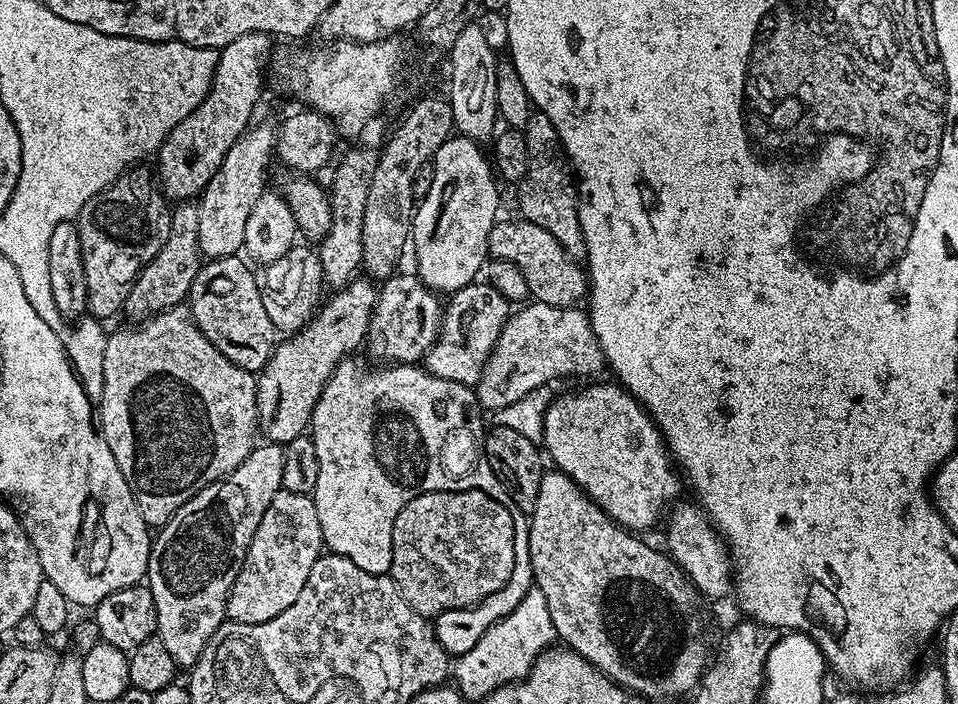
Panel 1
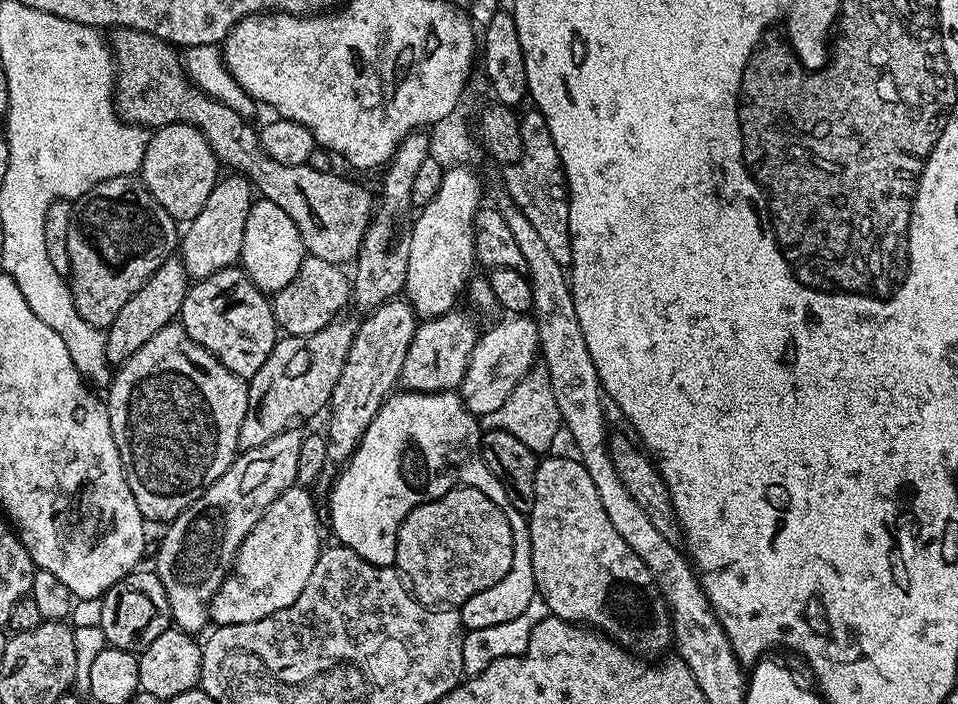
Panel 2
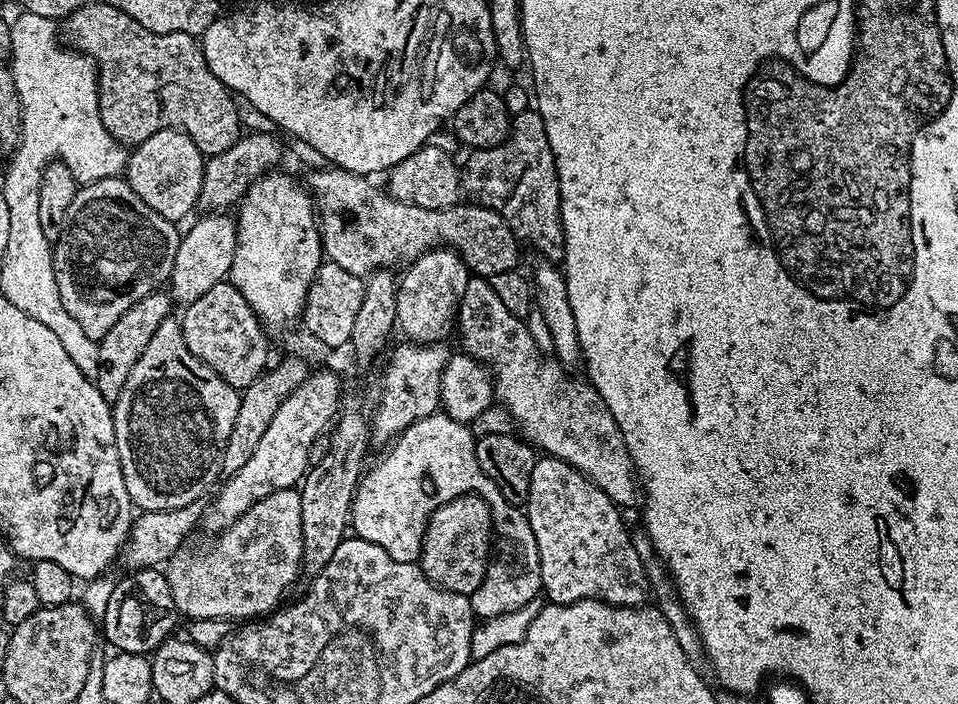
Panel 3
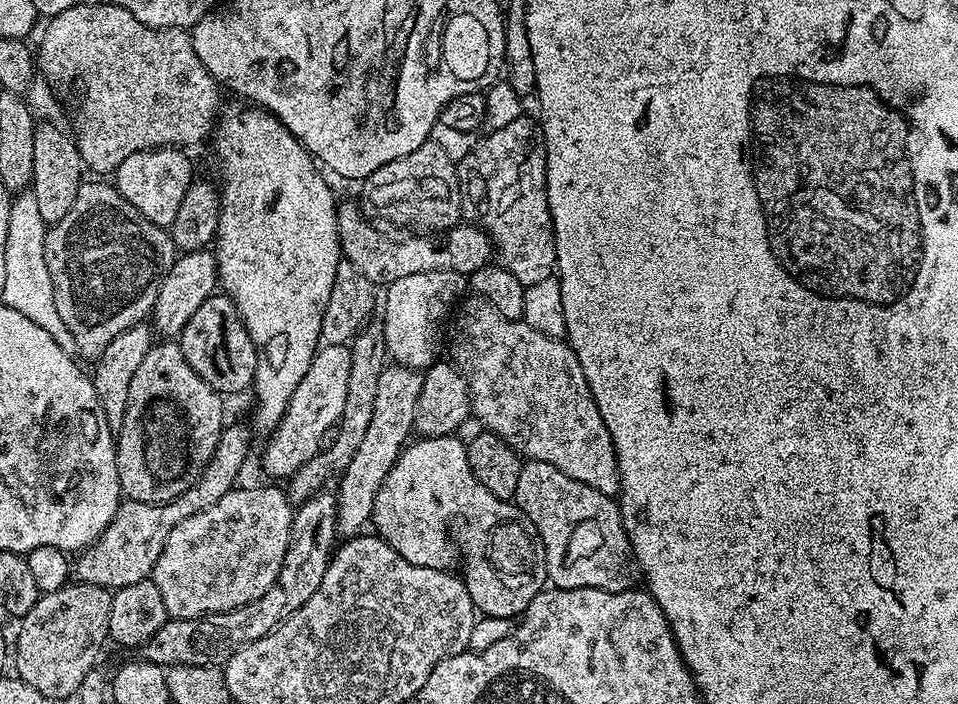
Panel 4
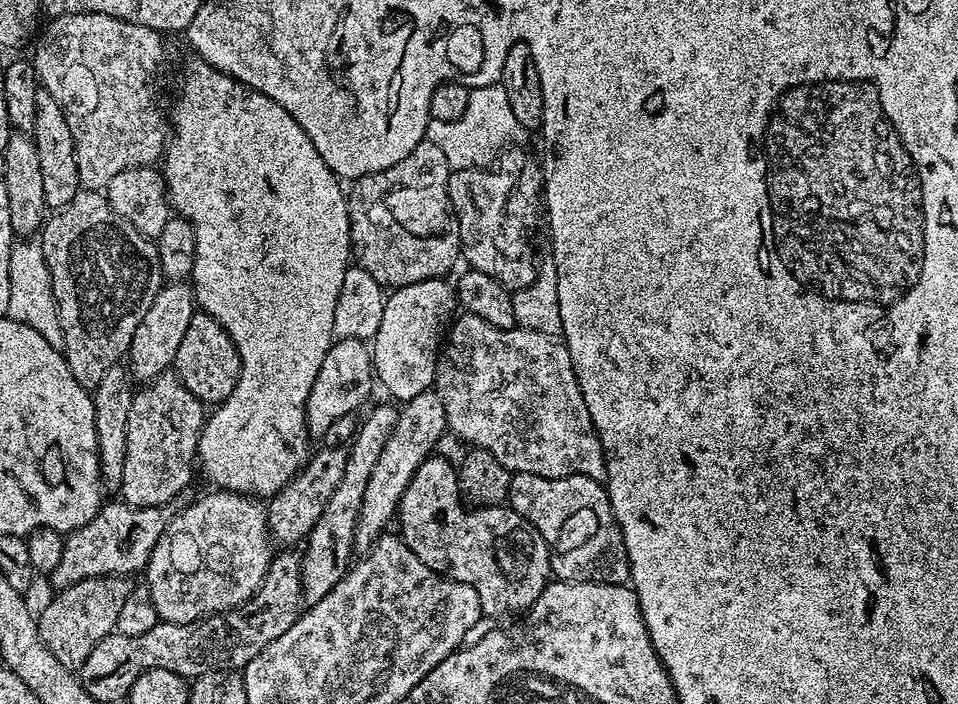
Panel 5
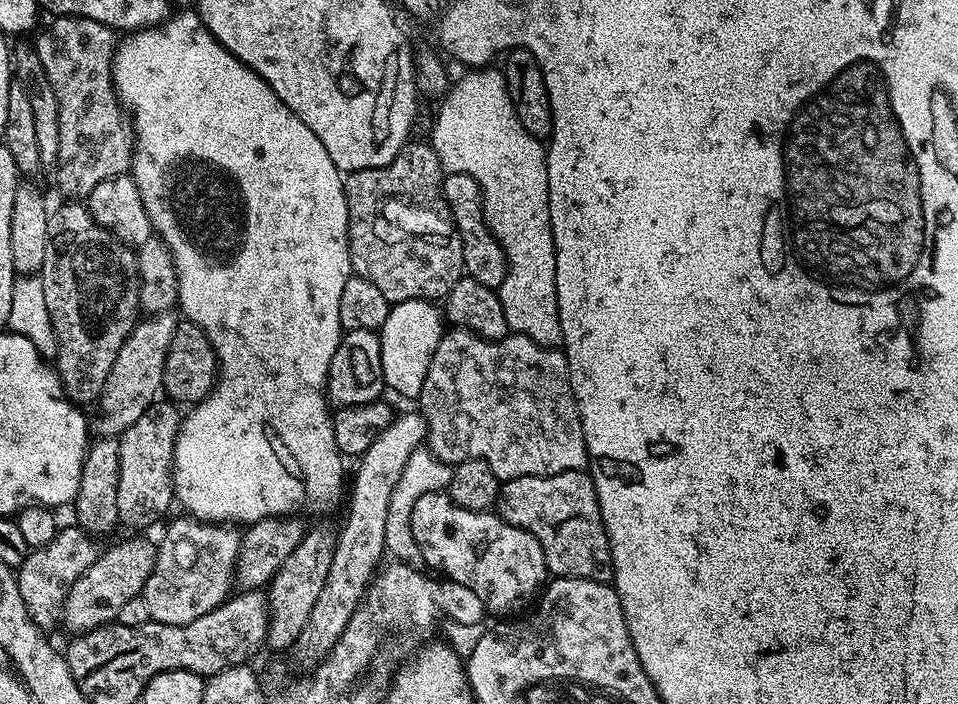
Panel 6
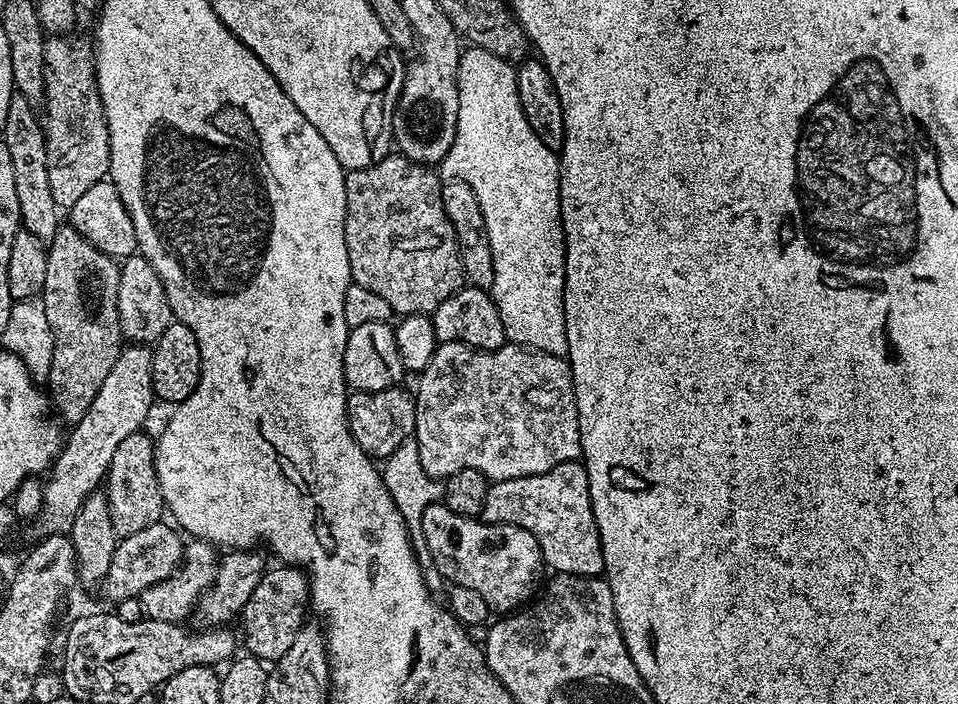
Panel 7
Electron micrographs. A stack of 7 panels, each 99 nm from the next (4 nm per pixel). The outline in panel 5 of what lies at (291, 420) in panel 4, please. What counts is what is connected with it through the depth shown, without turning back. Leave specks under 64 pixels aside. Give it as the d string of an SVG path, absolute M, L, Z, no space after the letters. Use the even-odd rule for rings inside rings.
M337 339L330 346L326 358L322 358L322 366L318 370L318 378L314 378L314 386L310 386L310 394L306 398L304 407L304 420L308 424L308 434L312 438L322 438L330 425L338 418L353 415L356 407L367 398L374 388L374 369L372 367L371 347L363 340L341 340Z

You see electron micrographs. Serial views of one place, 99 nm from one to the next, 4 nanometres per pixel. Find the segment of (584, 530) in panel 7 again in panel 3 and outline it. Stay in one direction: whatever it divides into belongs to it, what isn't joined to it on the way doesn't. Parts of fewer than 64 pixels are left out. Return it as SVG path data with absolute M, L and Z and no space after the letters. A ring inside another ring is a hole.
M547 454L541 455L534 466L534 474L530 474L530 494L526 505L526 515L530 530L534 530L534 538L538 542L538 558L542 566L542 582L540 587L543 595L553 604L573 604L579 600L604 600L607 604L617 604L619 608L634 608L645 603L649 599L650 585L644 573L644 564L638 558L638 550L634 550L630 528L624 525L621 509L606 495L594 481L588 480L574 466L570 466L565 460L559 460Z

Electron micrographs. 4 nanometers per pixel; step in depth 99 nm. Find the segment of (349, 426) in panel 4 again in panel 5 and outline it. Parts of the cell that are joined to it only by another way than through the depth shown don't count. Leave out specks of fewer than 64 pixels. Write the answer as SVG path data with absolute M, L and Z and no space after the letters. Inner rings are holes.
M324 446L321 449L321 452L313 451L309 455L308 463L297 472L296 477L286 482L286 486L282 486L282 490L275 492L267 501L268 531L277 545L280 543L280 546L296 546L296 543L299 545L307 541L309 534L314 530L314 522L322 518L326 502L330 502L338 482L342 482L342 474L346 471L347 447Z

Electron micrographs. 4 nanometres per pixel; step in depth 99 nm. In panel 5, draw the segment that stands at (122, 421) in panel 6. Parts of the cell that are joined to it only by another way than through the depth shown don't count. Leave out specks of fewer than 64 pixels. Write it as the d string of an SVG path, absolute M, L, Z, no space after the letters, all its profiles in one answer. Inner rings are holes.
M168 282L150 302L150 310L146 310L142 322L138 322L138 330L134 330L132 341L128 347L126 367L136 382L147 382L156 376L163 376L173 367L178 346L190 327L190 318L198 310L196 293L187 283Z

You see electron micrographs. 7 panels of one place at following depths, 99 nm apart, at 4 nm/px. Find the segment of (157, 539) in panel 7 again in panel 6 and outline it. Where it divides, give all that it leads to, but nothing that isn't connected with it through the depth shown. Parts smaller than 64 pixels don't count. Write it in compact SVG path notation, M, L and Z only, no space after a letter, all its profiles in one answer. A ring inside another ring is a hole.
M126 540L122 544L116 544L97 555L96 561L74 582L74 586L68 592L64 603L63 627L68 627L72 634L79 634L90 628L100 628L103 624L115 621L116 612L130 598L141 595L146 586L146 578L156 565L158 548L155 543L148 540Z

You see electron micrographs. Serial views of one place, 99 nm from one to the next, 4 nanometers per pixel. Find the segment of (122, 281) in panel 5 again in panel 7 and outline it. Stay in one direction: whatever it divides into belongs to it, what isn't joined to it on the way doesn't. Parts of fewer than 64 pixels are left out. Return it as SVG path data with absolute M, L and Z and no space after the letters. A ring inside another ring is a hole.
M61 226L56 231L56 237L47 245L48 261L46 262L46 282L44 283L44 291L42 299L44 301L44 309L46 310L46 319L50 321L50 330L54 334L54 362L50 362L50 374L46 381L46 392L50 397L50 403L54 409L55 415L59 417L65 425L74 426L78 422L82 422L86 410L90 410L90 402L94 402L94 398L98 394L98 390L102 390L102 382L106 382L106 374L110 374L110 366L114 366L114 362L118 358L122 345L125 343L124 335L120 329L120 319L118 318L118 282L120 281L120 264L113 257L107 256L102 250L98 250L94 245L84 238L82 234L78 234L78 230L71 226Z

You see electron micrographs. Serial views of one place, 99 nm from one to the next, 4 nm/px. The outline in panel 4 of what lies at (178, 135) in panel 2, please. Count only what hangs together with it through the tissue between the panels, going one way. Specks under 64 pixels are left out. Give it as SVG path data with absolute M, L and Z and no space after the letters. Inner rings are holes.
M169 146L130 154L130 158L126 158L114 173L114 186L122 198L126 198L142 218L150 218L150 222L159 228L171 229L174 217L178 215L178 206L182 206L182 198L186 198L186 190L194 182L192 164L184 152L187 151Z

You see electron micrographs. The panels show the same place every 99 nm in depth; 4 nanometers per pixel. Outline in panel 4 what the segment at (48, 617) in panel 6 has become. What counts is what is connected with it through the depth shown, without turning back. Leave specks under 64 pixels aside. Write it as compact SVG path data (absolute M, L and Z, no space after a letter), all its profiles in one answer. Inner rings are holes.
M229 423L225 427L210 462L204 465L199 478L189 488L182 490L182 494L178 494L178 498L174 498L169 504L147 504L125 499L104 533L100 535L100 539L95 540L90 547L83 549L75 557L75 579L81 584L93 584L109 590L134 586L134 582L149 579L154 570L154 562L158 562L158 554L162 554L162 546L166 546L166 538L170 538L170 530L174 530L178 522L186 522L190 514L198 514L214 506L214 502L218 502L222 494L237 487L239 480L236 479L244 468L248 443L253 436L249 425L245 424Z

